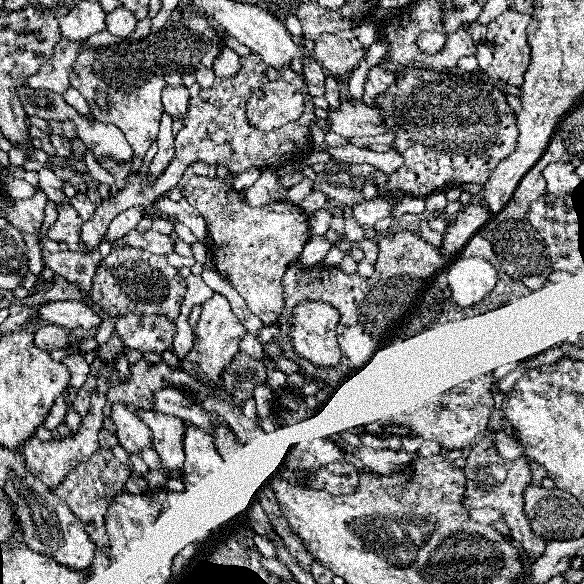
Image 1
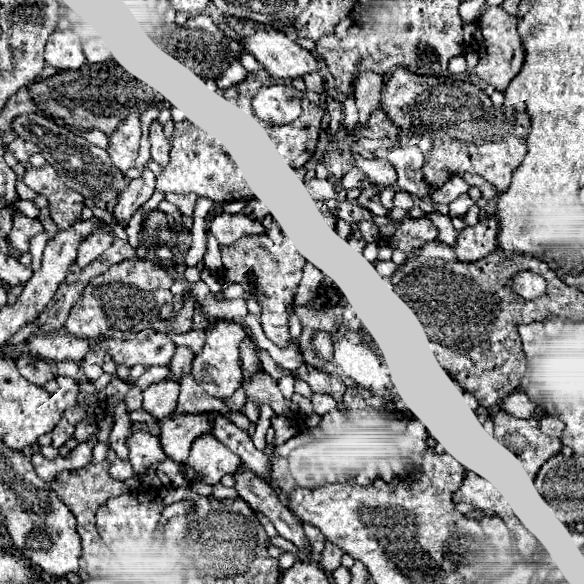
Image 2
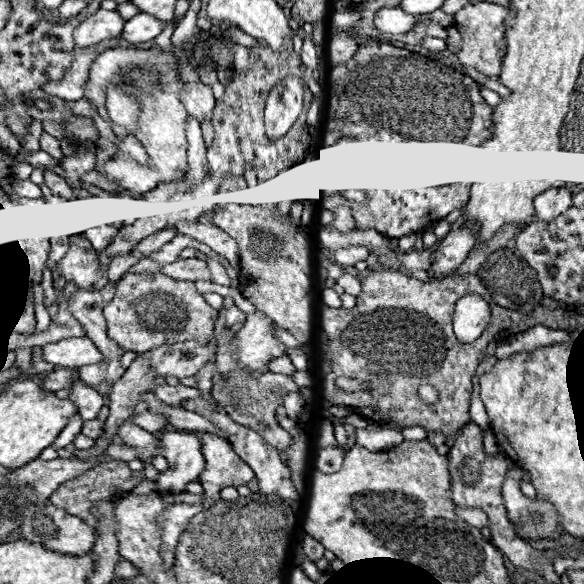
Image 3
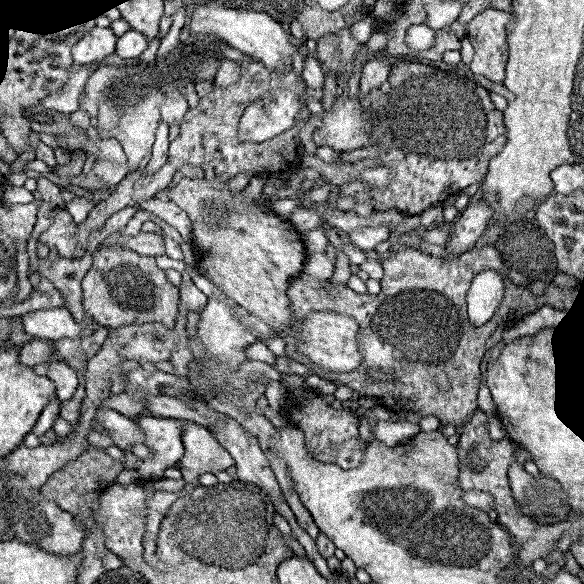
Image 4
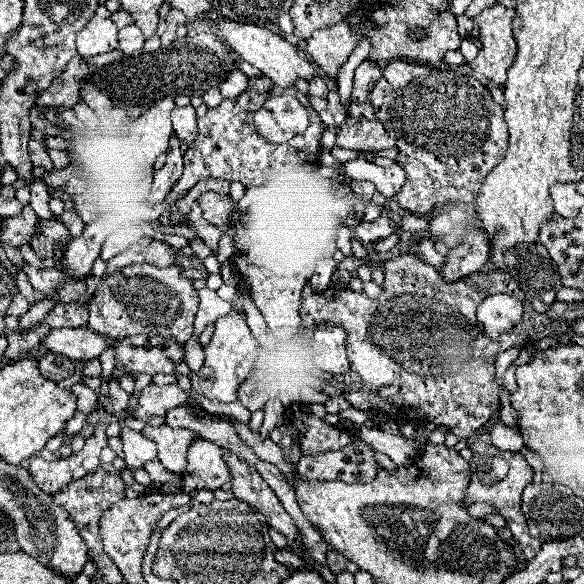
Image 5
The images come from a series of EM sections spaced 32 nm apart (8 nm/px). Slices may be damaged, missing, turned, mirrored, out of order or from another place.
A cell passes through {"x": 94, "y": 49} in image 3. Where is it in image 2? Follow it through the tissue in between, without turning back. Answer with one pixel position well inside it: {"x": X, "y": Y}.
{"x": 18, "y": 104}

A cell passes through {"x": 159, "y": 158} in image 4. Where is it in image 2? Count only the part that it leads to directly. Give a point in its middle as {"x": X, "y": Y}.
{"x": 140, "y": 190}

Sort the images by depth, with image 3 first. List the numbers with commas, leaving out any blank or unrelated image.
3, 4, 1, 5, 2

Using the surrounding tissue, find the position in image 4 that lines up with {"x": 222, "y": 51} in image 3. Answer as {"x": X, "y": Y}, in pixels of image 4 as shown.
{"x": 204, "y": 65}

